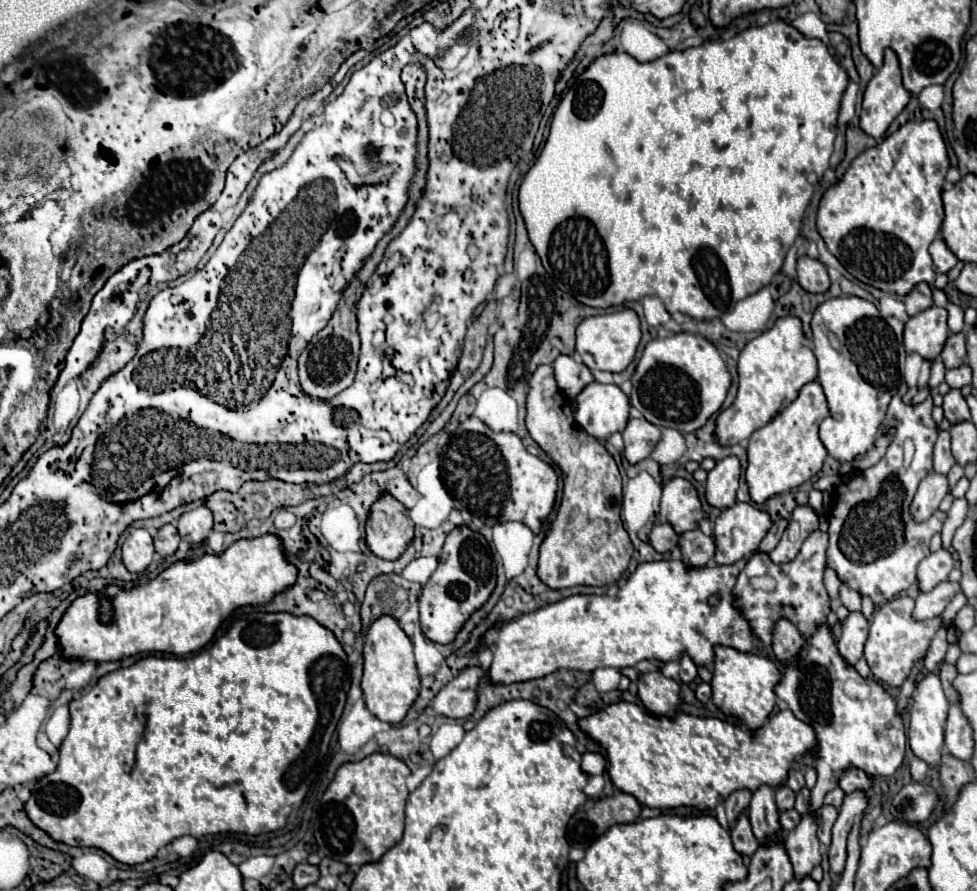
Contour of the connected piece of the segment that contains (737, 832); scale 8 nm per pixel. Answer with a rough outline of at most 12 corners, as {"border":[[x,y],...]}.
{"border":[[747,816],[731,828],[739,854],[753,856],[759,848]]}

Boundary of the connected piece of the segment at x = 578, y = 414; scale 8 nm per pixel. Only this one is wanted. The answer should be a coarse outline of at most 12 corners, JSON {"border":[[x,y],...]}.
{"border":[[593,382],[575,398],[575,422],[593,438],[623,432],[629,398]]}

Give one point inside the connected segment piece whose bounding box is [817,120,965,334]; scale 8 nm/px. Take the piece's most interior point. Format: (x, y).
(878, 221)

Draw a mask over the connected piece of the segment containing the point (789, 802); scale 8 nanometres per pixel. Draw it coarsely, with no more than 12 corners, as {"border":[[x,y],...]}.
{"border":[[787,786],[775,790],[777,808],[791,810],[795,792]]}

